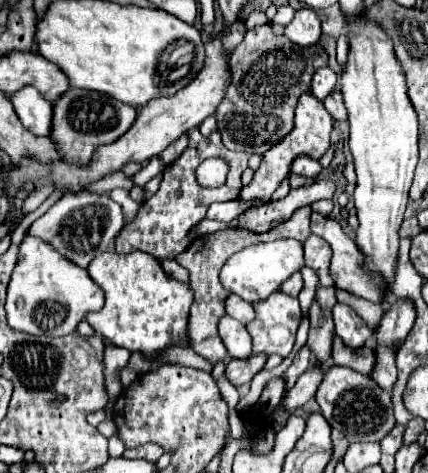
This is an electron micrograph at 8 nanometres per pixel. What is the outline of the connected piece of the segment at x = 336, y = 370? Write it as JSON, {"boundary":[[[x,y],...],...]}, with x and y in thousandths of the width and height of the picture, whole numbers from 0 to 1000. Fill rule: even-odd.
{"boundary":[[[766,774],[757,782],[757,799],[738,825],[738,850],[748,858],[748,875],[776,905],[794,909],[813,934],[893,930],[925,896],[911,858],[911,829],[893,825],[860,795],[804,774]]]}

